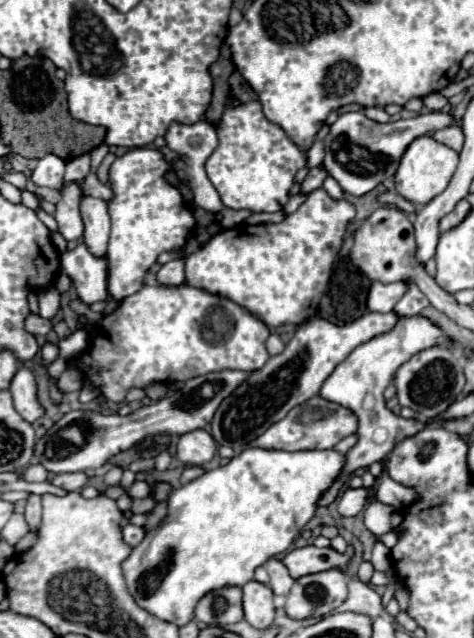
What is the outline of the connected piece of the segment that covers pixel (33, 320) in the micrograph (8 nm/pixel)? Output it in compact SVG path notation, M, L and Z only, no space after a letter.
M28 315L26 331L30 331L32 335L46 335L50 329L52 329L52 321L42 319L40 315Z

